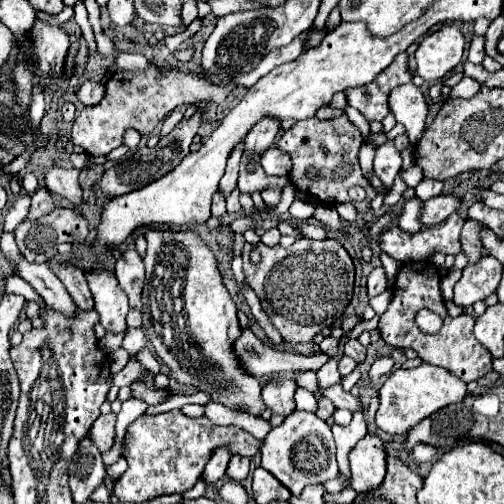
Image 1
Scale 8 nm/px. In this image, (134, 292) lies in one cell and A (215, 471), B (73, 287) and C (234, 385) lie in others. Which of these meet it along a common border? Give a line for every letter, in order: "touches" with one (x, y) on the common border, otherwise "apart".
A: apart
B: apart
C: touches (142, 291)

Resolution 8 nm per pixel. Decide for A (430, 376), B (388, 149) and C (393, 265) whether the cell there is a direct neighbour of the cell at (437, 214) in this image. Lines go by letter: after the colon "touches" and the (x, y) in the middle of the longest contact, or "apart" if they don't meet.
A: apart
B: apart
C: apart

